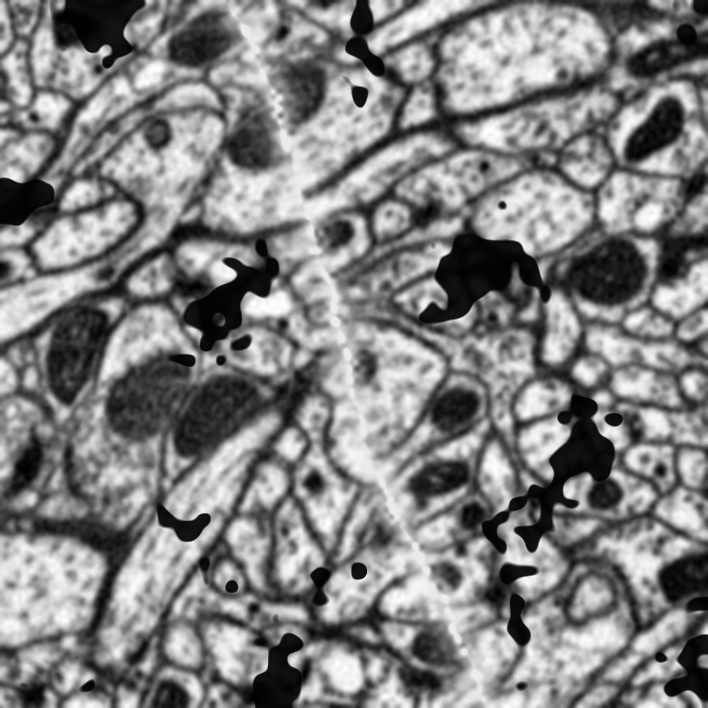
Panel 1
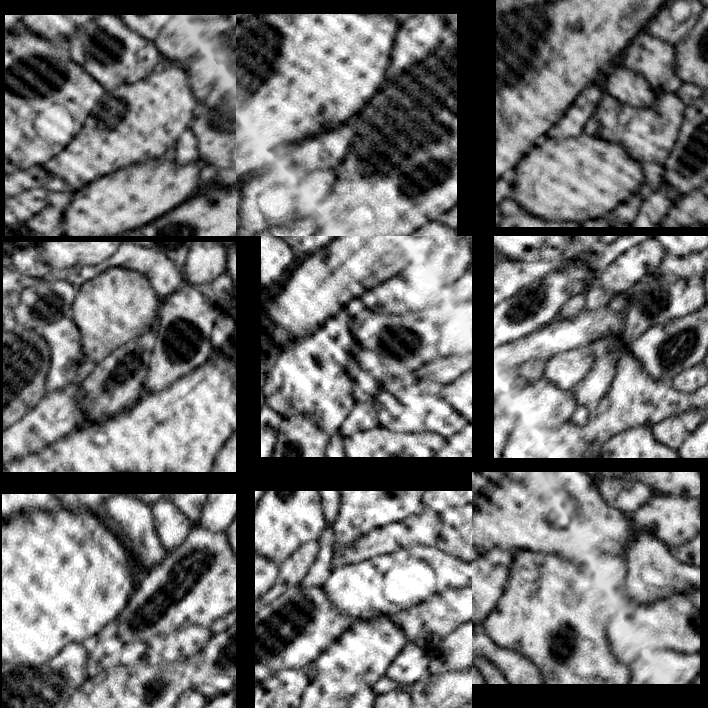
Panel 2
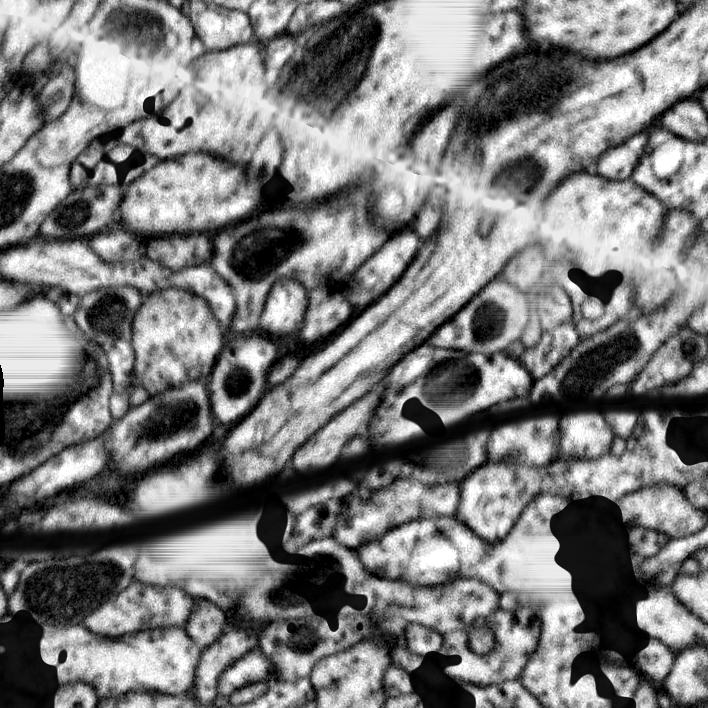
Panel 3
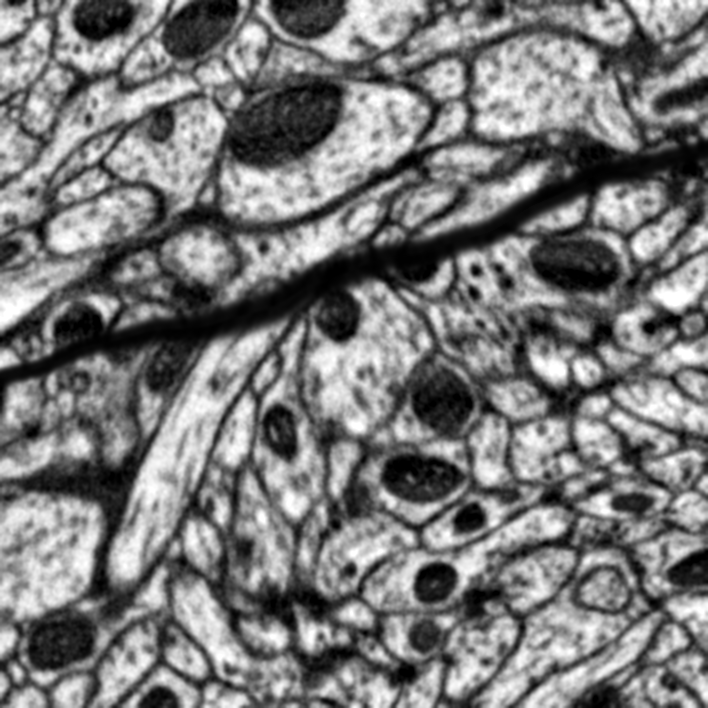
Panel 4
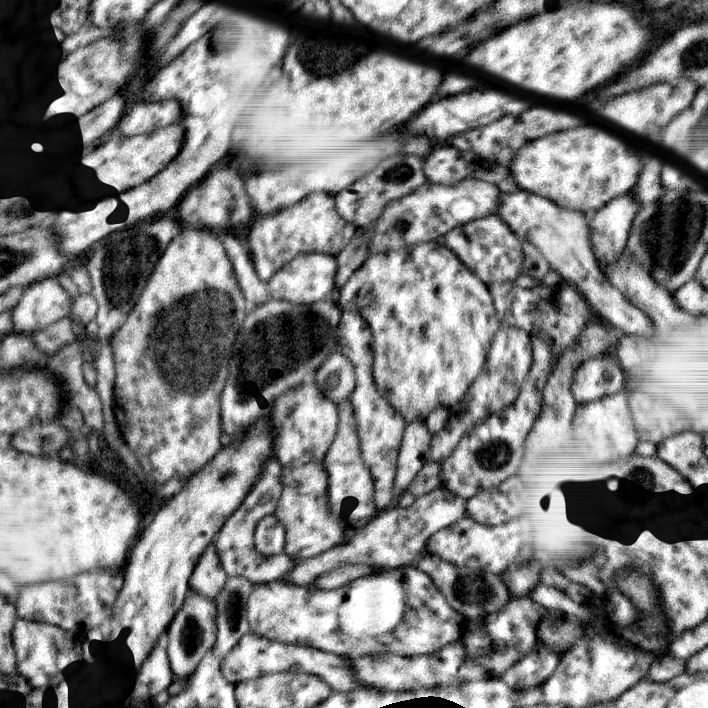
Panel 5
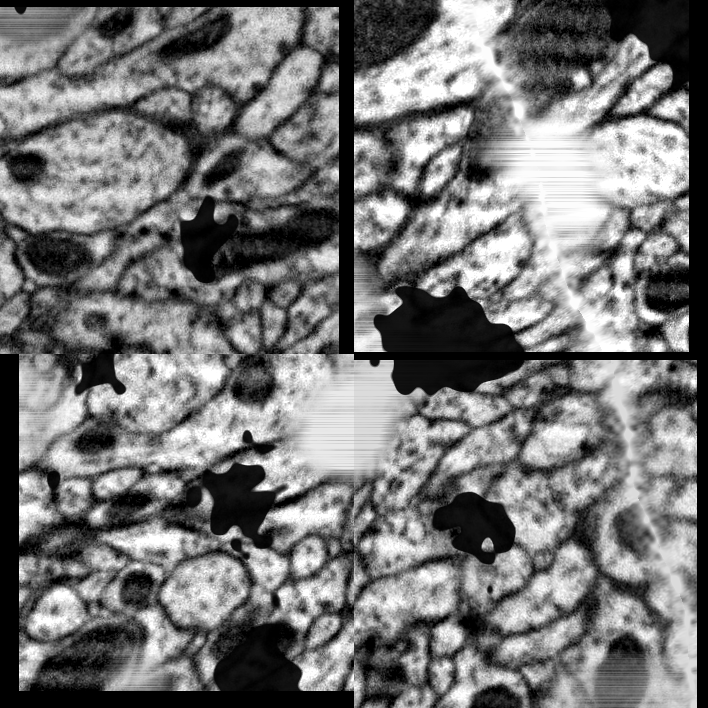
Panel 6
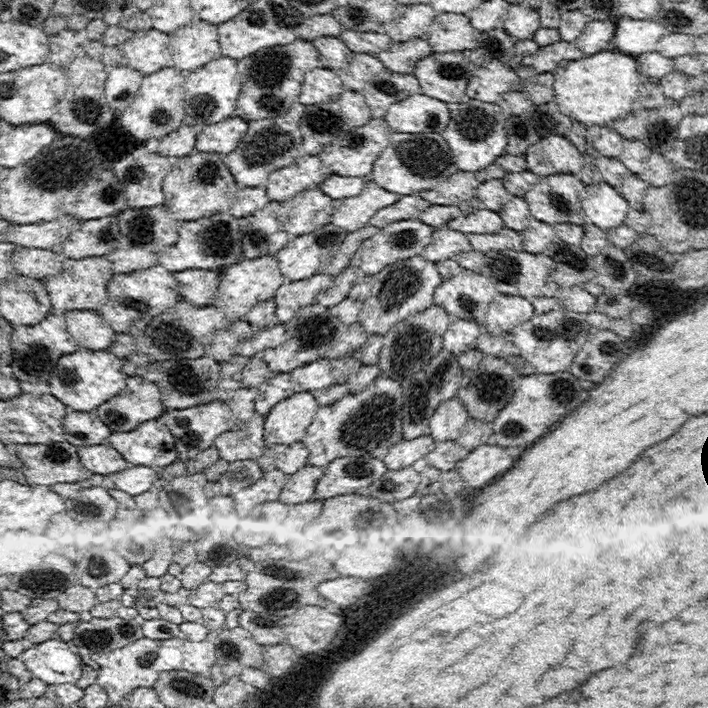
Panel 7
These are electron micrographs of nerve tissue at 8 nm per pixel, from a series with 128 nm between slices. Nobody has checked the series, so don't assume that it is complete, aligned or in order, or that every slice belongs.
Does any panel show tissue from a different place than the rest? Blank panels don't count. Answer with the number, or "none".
7

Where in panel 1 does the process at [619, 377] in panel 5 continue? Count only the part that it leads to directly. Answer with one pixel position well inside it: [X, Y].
[544, 396]

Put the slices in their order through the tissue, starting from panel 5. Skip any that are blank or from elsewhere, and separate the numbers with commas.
5, 1, 4, 3, 2, 6

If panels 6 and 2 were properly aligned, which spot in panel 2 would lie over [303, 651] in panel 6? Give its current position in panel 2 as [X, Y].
[205, 351]

